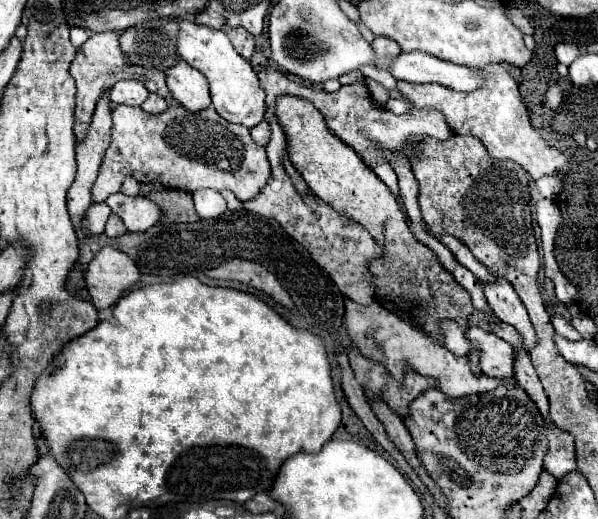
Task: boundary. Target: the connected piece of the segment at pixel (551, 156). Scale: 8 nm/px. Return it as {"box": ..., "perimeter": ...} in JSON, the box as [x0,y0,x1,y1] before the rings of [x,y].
{"box":[398,63,568,181],"perimeter":[[[498,63],[484,67],[484,73],[486,73],[486,85],[472,93],[456,93],[452,89],[444,89],[438,83],[416,85],[416,83],[408,83],[408,81],[398,81],[398,91],[402,93],[404,99],[408,99],[416,107],[440,109],[454,133],[472,135],[472,137],[480,139],[484,143],[484,147],[488,149],[490,157],[510,159],[510,161],[522,165],[534,181],[566,167],[568,157],[562,151],[546,145],[546,141],[532,129],[526,105],[518,93],[518,85],[510,77],[510,73]]]}

